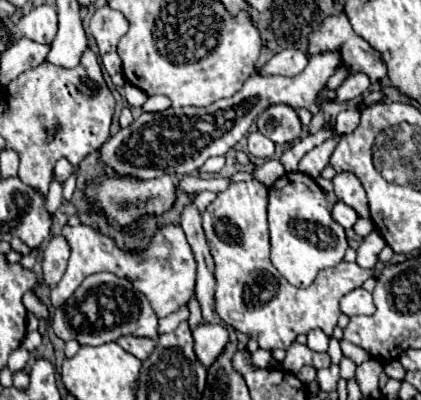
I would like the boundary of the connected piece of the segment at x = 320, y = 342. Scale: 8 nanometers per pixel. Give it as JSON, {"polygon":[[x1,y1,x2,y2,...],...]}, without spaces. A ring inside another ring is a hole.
{"polygon":[[320,328,310,330,308,332,308,348,316,350,316,352,326,352,328,350,328,336]]}

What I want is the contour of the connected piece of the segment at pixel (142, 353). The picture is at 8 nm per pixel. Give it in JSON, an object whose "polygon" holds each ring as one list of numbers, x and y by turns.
{"polygon":[[122,336,118,340,118,344,124,350,128,350,130,354,134,354,136,358,140,358,140,360,148,358,148,354,152,354,152,350,156,348,156,340,152,340,152,338,136,338,136,336]]}

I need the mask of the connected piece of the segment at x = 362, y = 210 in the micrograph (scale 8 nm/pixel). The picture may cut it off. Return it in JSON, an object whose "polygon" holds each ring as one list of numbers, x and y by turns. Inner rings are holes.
{"polygon":[[342,172,338,176,334,176,334,194,340,202,344,202,346,206,350,206,352,210,356,210,356,214,360,218,368,218,370,220,370,210,368,210,368,198,366,192,360,184,360,180,350,174,350,172]]}

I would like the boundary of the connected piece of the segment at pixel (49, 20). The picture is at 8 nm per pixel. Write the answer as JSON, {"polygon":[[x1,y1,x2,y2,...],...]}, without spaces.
{"polygon":[[38,6,32,8,26,16,20,18,16,30,20,36,30,38,38,44,50,44,56,36,56,8,54,6]]}

